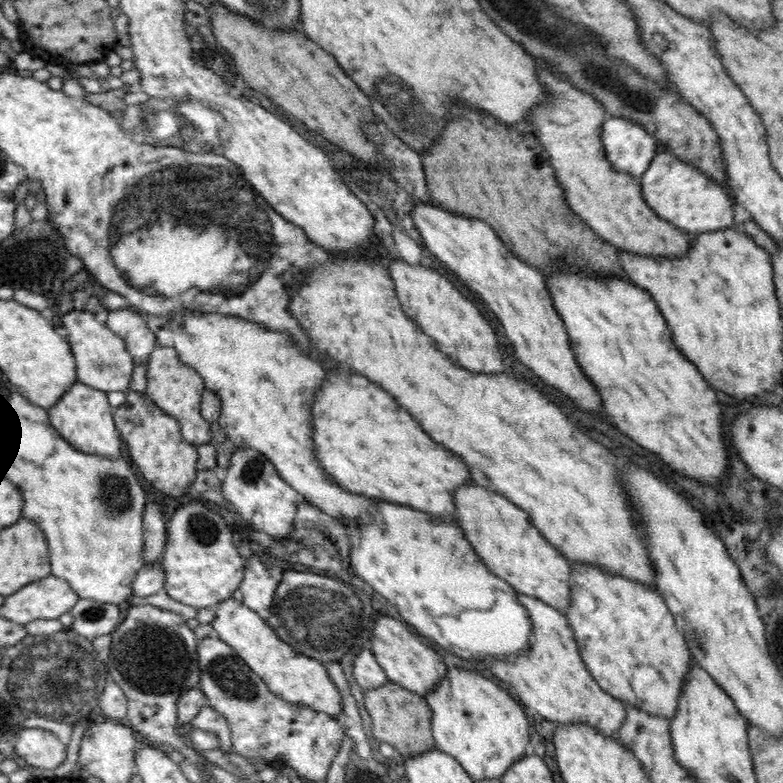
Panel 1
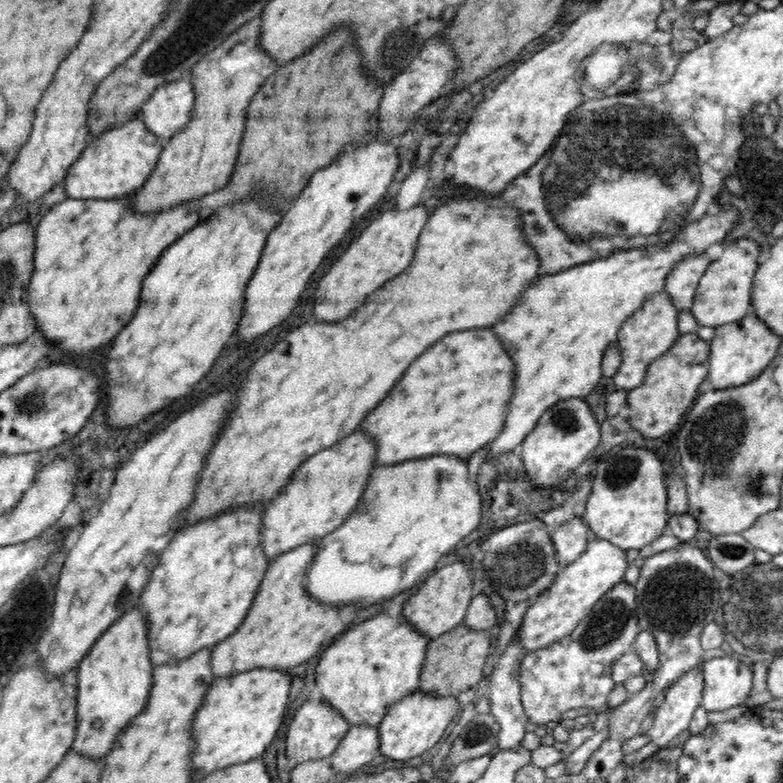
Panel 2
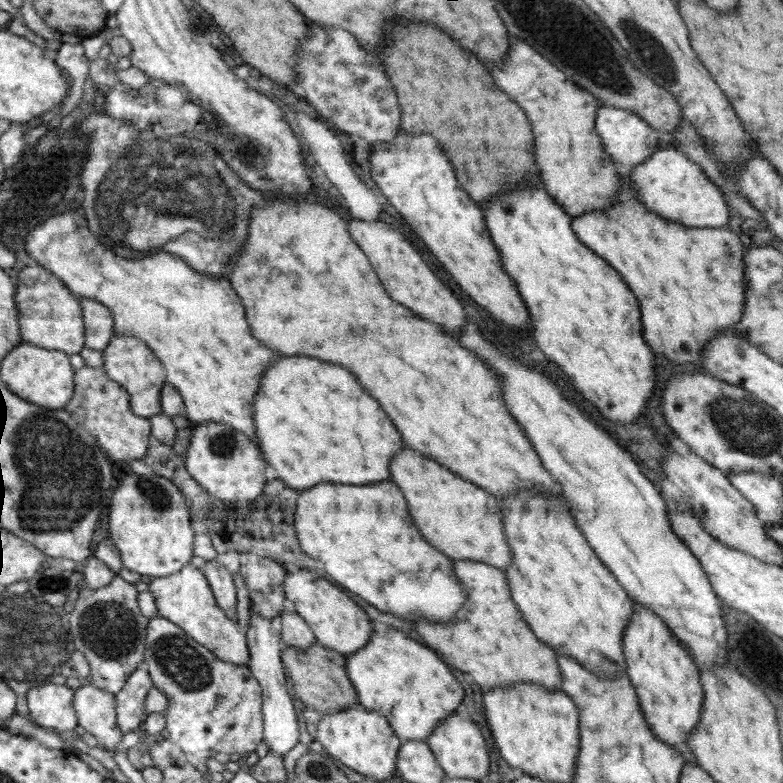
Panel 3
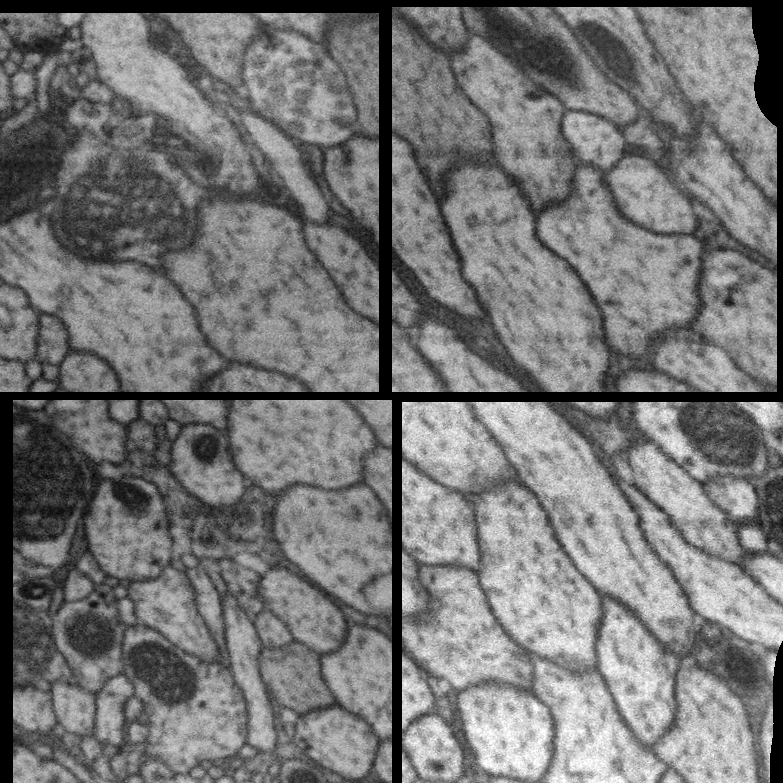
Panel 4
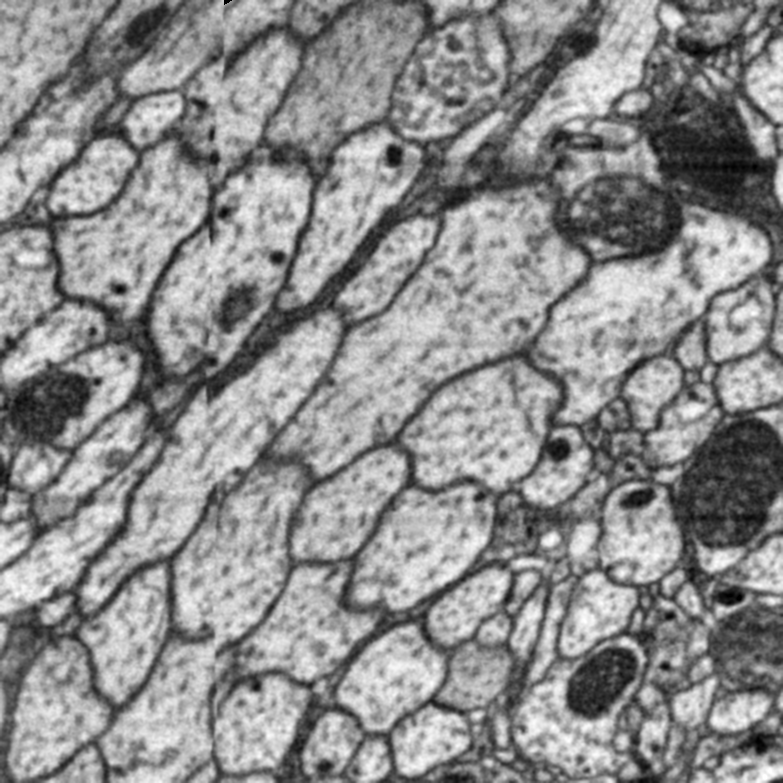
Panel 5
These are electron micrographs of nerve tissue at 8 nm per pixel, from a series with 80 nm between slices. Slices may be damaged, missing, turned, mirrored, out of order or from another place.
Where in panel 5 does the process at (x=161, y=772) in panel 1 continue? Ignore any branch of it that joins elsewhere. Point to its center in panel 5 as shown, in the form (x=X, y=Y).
(x=688, y=709)

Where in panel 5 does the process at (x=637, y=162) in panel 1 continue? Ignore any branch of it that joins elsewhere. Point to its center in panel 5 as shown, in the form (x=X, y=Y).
(x=150, y=117)

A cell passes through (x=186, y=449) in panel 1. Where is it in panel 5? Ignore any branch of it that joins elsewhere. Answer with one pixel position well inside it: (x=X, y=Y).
(x=685, y=423)

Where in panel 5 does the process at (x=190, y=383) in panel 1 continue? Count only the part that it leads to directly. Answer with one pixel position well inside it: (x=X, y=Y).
(x=655, y=382)

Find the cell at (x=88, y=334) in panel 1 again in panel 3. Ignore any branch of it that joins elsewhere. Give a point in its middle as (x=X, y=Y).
(x=64, y=329)

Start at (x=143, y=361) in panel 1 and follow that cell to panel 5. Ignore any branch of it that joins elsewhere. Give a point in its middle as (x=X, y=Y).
(x=689, y=354)

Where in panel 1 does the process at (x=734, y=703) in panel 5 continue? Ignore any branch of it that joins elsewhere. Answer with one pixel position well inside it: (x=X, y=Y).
(x=108, y=750)

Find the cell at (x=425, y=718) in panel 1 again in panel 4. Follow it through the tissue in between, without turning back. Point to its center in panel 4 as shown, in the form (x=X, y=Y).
(x=293, y=674)

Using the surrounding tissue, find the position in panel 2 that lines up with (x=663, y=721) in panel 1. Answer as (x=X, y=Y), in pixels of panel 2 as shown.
(x=160, y=674)

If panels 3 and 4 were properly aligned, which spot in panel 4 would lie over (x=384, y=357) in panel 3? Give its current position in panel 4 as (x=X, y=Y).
(x=342, y=369)

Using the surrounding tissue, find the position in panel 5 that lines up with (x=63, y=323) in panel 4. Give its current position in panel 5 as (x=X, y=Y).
(x=677, y=325)

